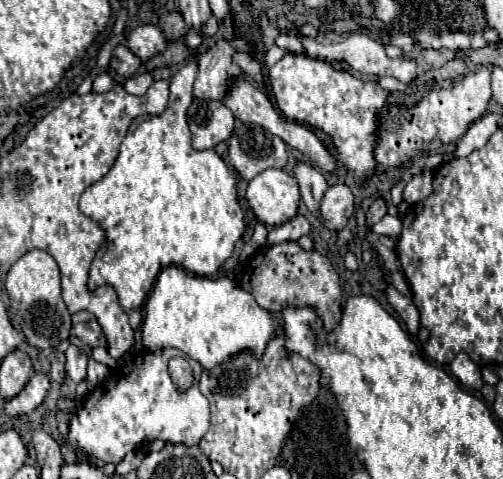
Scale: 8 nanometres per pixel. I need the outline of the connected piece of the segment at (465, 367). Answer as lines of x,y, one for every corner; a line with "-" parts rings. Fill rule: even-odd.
460,352
460,354
454,358
454,362
450,364
450,370
452,370
452,374
462,382
462,386
466,386
466,388
470,388
470,390
480,390
480,388
484,386
482,376
480,376
480,366
474,364
474,362
468,358
468,354
464,354
464,352

